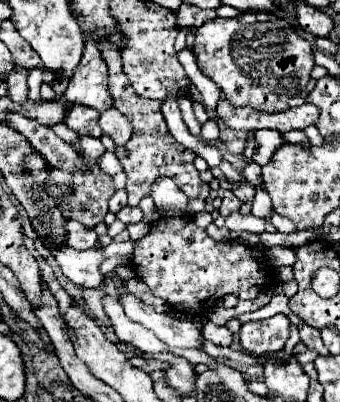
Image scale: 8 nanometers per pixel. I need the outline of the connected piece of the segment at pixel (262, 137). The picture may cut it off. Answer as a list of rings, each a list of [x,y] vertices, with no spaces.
[[[260,129],[260,131],[256,131],[254,137],[256,137],[256,151],[252,155],[252,161],[258,163],[258,165],[266,165],[270,161],[272,153],[280,145],[284,145],[282,135],[276,133],[276,131],[272,131],[272,129]]]

